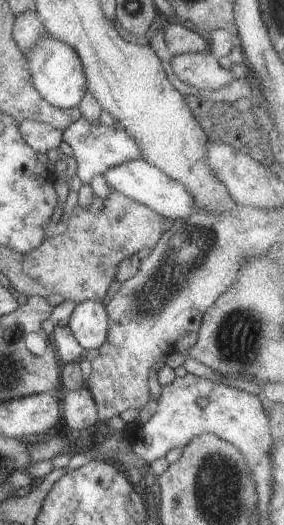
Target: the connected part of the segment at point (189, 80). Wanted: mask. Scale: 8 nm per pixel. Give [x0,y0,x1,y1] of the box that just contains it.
[171,51,234,90]

